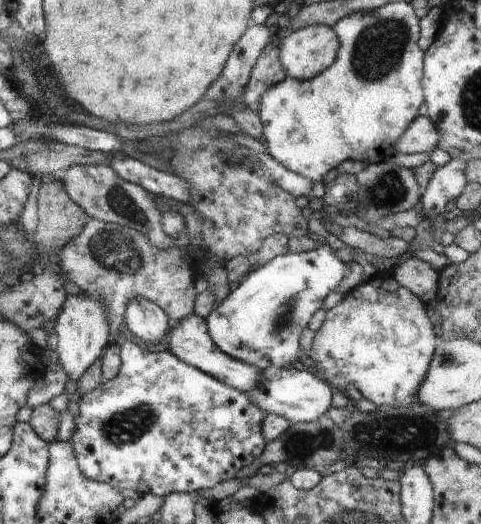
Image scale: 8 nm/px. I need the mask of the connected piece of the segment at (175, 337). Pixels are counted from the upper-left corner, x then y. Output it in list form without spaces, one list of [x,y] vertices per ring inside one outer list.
[[[198,313],[186,318],[185,321],[180,322],[178,326],[174,326],[171,331],[169,340],[169,349],[178,355],[178,358],[184,362],[190,363],[192,366],[198,367],[200,370],[206,371],[208,374],[213,375],[214,378],[220,379],[224,383],[228,383],[236,390],[242,391],[247,395],[250,390],[254,390],[260,380],[262,380],[262,372],[256,366],[244,364],[235,358],[230,358],[225,352],[222,352],[212,338],[210,338],[209,322]]]

